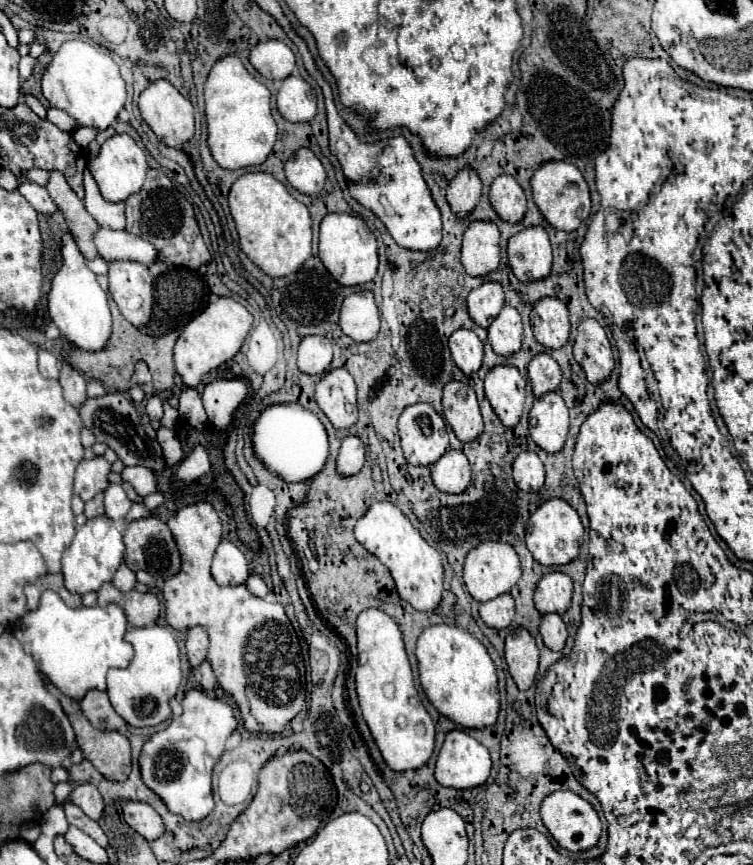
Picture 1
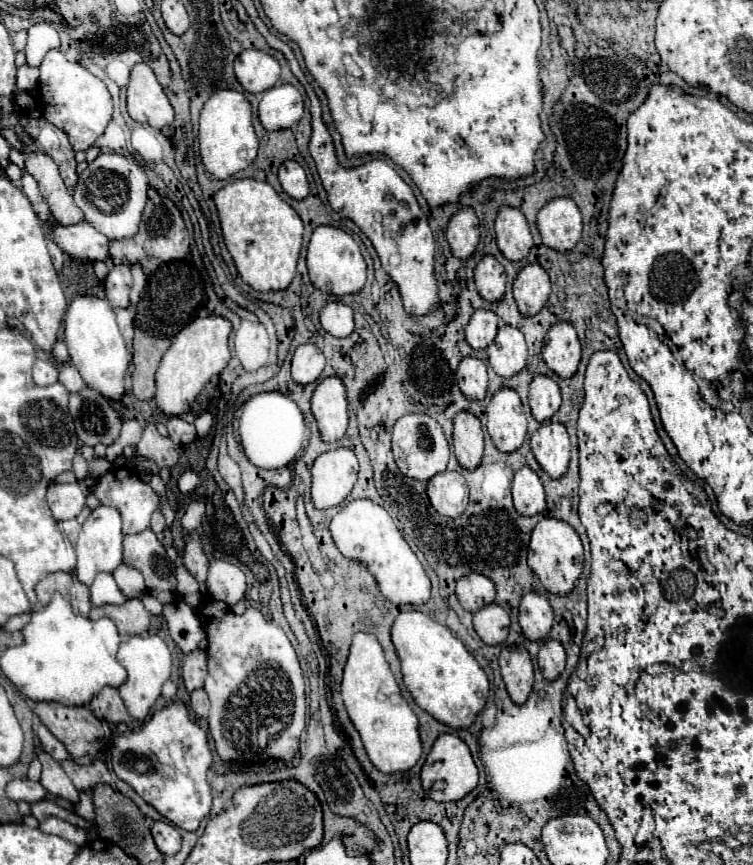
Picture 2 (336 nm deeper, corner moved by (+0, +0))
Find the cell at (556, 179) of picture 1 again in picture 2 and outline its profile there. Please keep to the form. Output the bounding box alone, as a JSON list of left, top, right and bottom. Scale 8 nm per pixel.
[537,197,581,251]

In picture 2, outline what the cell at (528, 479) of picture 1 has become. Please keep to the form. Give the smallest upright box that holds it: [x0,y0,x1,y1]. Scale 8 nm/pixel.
[513,467,547,517]

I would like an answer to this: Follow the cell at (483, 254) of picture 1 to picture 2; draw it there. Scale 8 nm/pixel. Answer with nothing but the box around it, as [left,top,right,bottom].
[475,255,507,303]

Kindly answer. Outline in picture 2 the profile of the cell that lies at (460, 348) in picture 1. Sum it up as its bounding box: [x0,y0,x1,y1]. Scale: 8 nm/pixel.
[457,357,487,401]

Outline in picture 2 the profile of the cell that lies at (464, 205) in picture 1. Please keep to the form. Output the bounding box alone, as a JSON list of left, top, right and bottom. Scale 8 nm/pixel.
[447,207,479,259]

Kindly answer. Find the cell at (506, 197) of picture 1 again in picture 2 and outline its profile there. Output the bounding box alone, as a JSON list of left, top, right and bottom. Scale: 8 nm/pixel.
[495,205,533,261]

